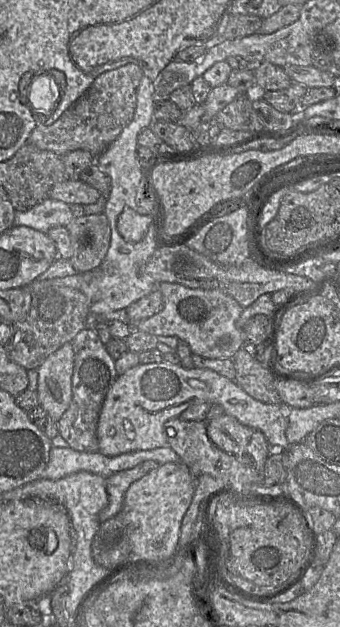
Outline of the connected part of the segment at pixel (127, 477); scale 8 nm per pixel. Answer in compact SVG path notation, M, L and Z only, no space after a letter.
M141 465L132 469L116 472L106 478L106 491L108 494L108 505L99 513L100 524L116 516L122 509L124 495L129 486L142 478L145 471Z

